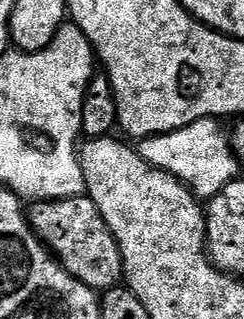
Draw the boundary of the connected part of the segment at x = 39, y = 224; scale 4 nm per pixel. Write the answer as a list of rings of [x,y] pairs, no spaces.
[[[85,194],[67,200],[40,200],[28,208],[30,228],[50,250],[50,255],[84,286],[95,290],[116,288],[123,283],[120,246],[104,222],[104,214],[96,210],[96,202]]]

